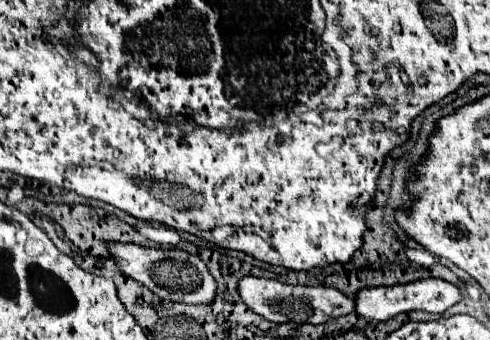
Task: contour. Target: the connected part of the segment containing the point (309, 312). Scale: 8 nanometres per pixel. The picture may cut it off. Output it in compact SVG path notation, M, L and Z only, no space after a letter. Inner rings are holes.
M246 276L238 284L240 296L246 302L250 310L264 316L272 322L298 322L298 324L322 324L330 318L338 318L344 314L354 312L354 296L346 296L344 292L332 288L332 286L288 286L278 280L266 280L266 278L254 278Z

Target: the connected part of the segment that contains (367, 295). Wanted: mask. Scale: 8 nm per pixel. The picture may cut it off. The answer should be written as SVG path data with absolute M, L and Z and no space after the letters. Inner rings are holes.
M424 278L424 280L414 280L408 284L394 284L394 286L378 286L378 288L364 288L356 294L356 314L384 322L390 320L398 314L406 314L412 310L426 310L430 314L442 314L456 302L460 302L460 290L458 286L440 280L440 278Z

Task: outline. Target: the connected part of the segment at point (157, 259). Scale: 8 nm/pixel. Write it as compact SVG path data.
M112 244L110 254L126 276L142 282L164 300L184 302L184 304L204 304L204 306L214 302L216 280L212 278L208 266L196 254L188 254L184 250L142 248L136 244Z

